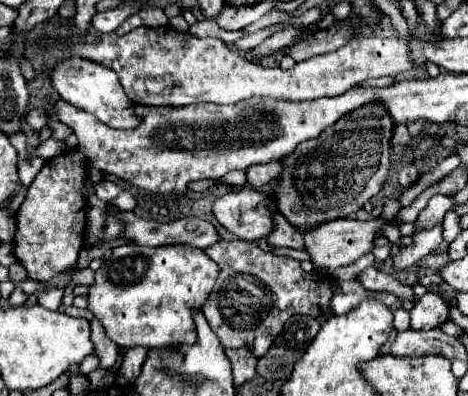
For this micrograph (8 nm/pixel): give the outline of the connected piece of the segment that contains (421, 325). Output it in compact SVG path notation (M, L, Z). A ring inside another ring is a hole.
M433 285L423 297L415 301L411 309L411 327L415 331L429 331L449 319L451 303L443 297L441 285Z

